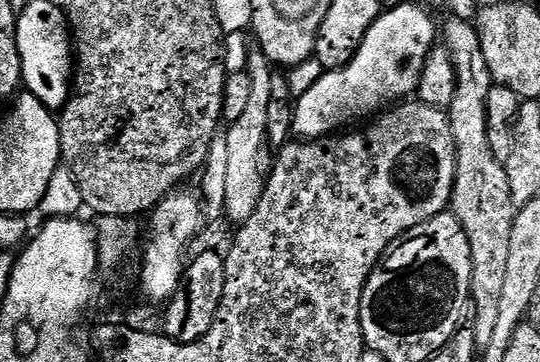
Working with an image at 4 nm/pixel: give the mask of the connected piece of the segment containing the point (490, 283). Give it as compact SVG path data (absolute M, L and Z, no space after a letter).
M449 16L448 22L442 25L442 45L451 56L453 71L456 74L456 90L453 101L446 108L450 131L456 148L456 178L452 184L451 212L462 223L466 231L466 239L470 239L470 255L472 256L472 291L471 308L476 308L477 346L487 345L490 335L494 335L494 326L498 320L498 302L502 300L502 287L506 280L506 262L510 255L510 231L514 227L517 206L512 204L510 187L512 178L506 175L504 162L494 159L490 151L490 141L486 139L486 99L494 84L490 69L486 67L486 59L482 56L482 45L478 39L478 31L472 21L463 21L461 17Z

